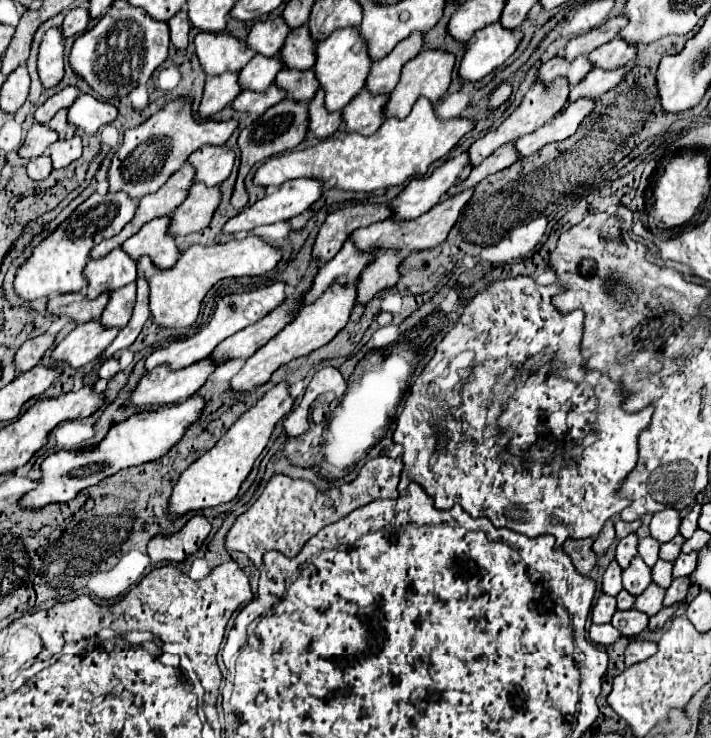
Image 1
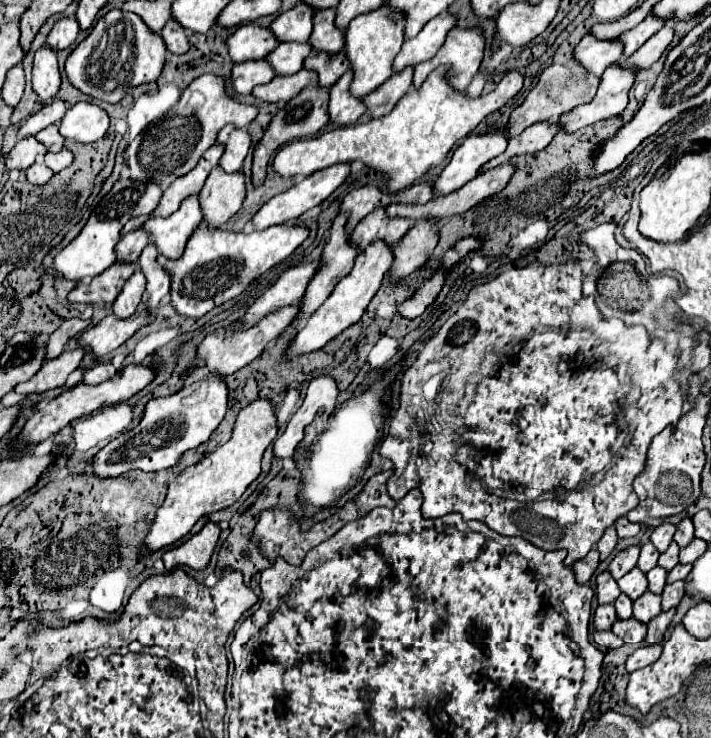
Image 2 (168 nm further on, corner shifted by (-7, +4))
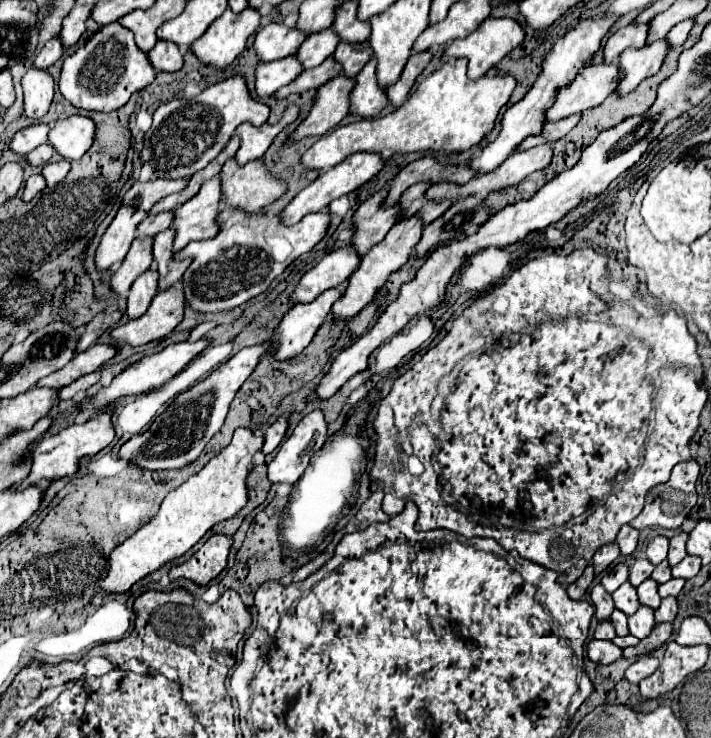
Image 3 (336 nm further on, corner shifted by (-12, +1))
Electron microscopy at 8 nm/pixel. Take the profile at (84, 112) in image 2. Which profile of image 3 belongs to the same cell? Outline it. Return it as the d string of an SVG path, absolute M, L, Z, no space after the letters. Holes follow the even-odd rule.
M72 115L54 123L48 141L64 159L72 161L80 159L92 147L94 137L96 137L94 119L84 115Z

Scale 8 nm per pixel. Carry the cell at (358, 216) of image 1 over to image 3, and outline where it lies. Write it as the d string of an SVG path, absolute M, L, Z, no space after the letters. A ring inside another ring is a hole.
M436 157L418 159L418 161L408 163L406 167L402 167L394 175L394 179L390 181L388 195L382 203L382 207L392 207L400 199L402 191L416 185L416 183L426 181L430 185L436 185L440 181L450 181L450 183L456 183L456 185L464 185L472 177L474 177L474 173L468 167L446 167Z

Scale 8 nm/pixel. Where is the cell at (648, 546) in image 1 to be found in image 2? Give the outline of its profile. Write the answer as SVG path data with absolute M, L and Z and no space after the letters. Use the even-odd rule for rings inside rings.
M647 542L645 546L641 546L641 554L639 554L639 560L637 560L637 568L641 572L649 572L651 568L655 568L657 558L659 558L659 552L655 550L655 546L651 542Z

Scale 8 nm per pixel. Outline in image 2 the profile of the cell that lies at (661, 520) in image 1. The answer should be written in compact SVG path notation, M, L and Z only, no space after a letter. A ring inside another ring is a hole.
M663 522L661 526L657 526L657 528L653 530L653 534L651 534L653 546L655 546L659 552L665 552L667 546L673 542L675 530L677 530L677 528L675 528L673 524L669 524L669 522Z

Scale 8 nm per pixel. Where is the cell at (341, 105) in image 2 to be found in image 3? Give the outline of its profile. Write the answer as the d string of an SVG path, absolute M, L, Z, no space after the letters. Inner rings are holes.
M370 59L356 75L356 83L350 93L350 113L358 117L376 117L386 105L384 89L376 87L376 63Z

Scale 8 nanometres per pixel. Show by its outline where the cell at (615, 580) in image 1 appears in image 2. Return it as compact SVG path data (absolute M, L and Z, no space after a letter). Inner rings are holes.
M601 572L597 578L595 578L597 586L595 586L595 596L597 596L597 602L599 604L613 604L613 600L621 594L619 588L617 588L617 582L615 578L609 574L609 572Z

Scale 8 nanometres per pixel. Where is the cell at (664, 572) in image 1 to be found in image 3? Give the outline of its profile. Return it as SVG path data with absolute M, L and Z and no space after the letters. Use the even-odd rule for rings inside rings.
M646 579L644 583L638 585L638 599L642 605L648 605L648 607L654 607L658 609L660 607L660 595L658 595L658 583L654 579Z

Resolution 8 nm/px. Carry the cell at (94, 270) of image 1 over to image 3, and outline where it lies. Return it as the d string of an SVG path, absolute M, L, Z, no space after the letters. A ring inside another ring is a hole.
M168 211L166 215L148 215L140 225L138 225L138 235L146 235L146 237L154 237L160 231L168 229L172 225L172 211Z

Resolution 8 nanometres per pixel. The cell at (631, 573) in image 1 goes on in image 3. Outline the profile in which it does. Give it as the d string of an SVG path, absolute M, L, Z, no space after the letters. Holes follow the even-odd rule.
M630 581L622 583L622 585L612 593L612 597L614 597L616 607L618 607L620 611L624 611L626 615L634 615L634 613L638 611L638 607L640 607L636 587L634 587Z

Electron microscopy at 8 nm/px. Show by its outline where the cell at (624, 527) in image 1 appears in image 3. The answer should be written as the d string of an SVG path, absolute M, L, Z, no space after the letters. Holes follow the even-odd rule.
M624 525L616 537L616 543L620 545L620 553L622 555L630 555L634 549L636 549L636 543L638 543L638 529L630 527L630 525Z

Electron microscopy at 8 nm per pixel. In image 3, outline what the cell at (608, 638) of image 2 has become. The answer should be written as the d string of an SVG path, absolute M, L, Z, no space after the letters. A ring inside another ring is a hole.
M592 639L588 643L588 657L594 661L594 663L614 663L616 659L622 657L622 649L616 647L612 641L598 641L598 639Z

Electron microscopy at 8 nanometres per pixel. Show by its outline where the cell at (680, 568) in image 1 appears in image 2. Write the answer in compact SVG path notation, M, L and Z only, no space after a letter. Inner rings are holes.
M677 564L673 570L669 570L669 574L667 574L667 584L671 584L671 582L675 582L675 580L685 580L687 578L687 574L691 572L691 564Z

